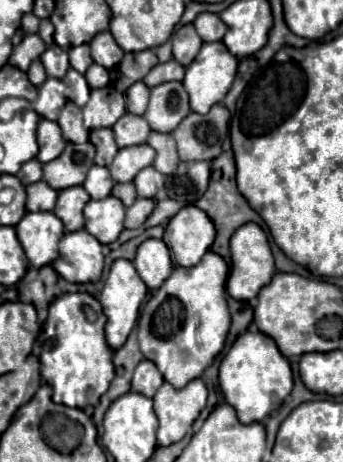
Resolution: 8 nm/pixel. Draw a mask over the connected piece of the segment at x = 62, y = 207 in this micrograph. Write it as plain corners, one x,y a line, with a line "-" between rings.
71,187
71,189
63,189
57,197
57,205
53,209
53,213
63,221
65,231
75,231
75,229
83,229
83,207
91,197
87,195
87,191
83,187

